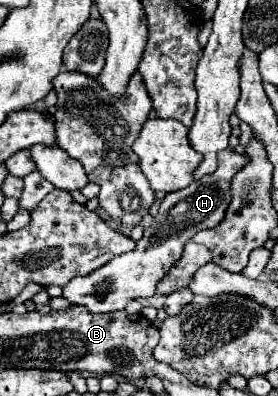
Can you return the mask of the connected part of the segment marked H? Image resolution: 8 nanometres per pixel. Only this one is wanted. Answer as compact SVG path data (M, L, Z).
M225 148L217 154L217 170L201 180L195 180L189 188L165 194L159 214L153 224L145 228L143 238L137 242L137 248L115 256L111 262L101 266L97 272L91 272L85 278L77 278L63 288L63 298L71 304L89 308L89 312L117 312L135 298L149 298L155 294L157 284L167 276L167 272L179 262L183 246L199 232L215 228L223 218L231 202L231 180L233 176L249 164L249 156L237 154L231 148Z

